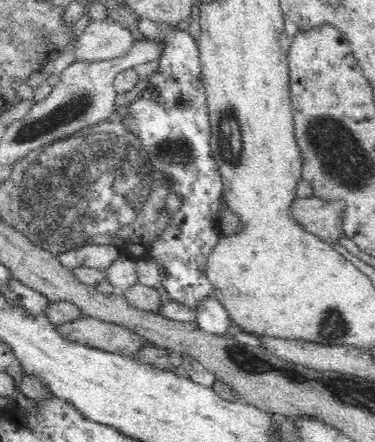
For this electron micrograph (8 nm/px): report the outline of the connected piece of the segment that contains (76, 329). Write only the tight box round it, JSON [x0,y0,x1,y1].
[57,316,146,357]

